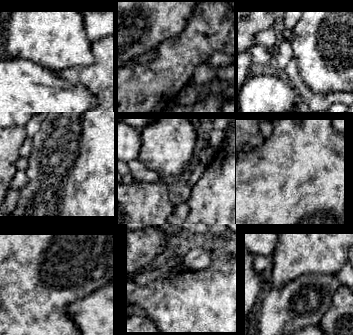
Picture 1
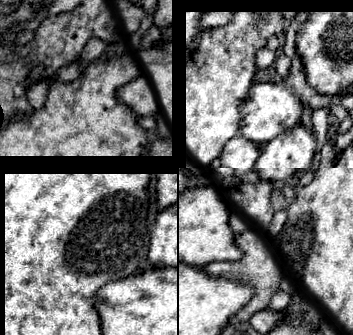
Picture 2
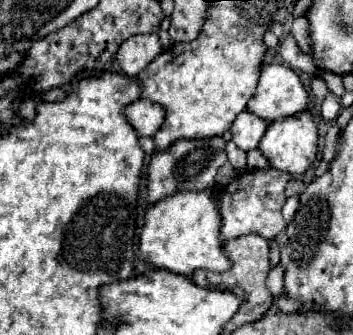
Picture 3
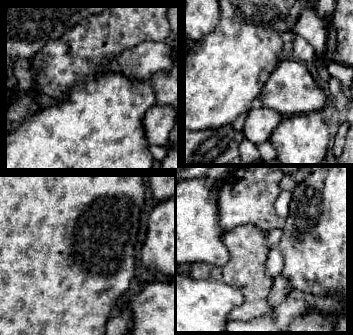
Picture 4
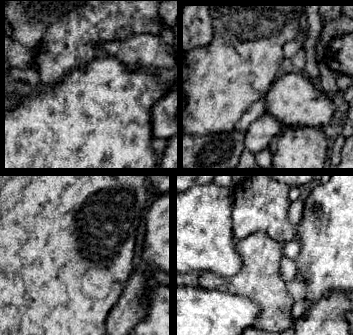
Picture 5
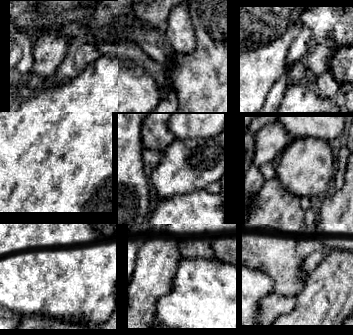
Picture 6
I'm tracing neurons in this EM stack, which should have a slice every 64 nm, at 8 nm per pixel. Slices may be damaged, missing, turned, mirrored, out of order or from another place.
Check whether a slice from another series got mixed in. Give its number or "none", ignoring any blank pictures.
none

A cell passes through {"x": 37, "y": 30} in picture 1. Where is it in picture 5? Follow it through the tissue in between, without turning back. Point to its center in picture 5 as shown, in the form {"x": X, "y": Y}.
{"x": 193, "y": 232}

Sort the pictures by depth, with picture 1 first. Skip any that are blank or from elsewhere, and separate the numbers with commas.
1, 2, 3, 4, 5, 6

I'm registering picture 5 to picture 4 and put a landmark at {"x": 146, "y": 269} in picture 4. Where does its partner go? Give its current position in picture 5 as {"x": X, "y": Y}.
{"x": 141, "y": 268}

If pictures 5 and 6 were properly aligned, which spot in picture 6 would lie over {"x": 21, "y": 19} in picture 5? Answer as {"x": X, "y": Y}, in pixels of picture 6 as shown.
{"x": 27, "y": 28}

